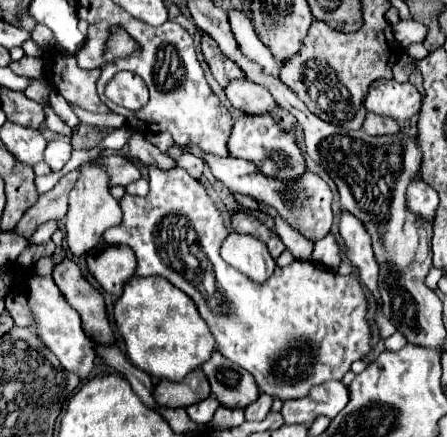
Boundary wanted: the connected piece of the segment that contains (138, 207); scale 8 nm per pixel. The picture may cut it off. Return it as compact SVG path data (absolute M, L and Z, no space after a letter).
M149 168L149 182L151 182L151 190L147 196L139 198L139 196L129 196L125 194L121 198L121 210L123 210L123 220L119 226L111 226L109 230L105 230L103 234L103 240L107 244L125 244L129 246L135 256L137 256L137 270L135 274L137 276L161 276L165 280L169 280L173 286L177 286L179 290L183 290L197 306L201 318L209 324L215 340L217 340L217 352L221 352L227 360L231 360L233 364L241 366L243 370L247 370L249 374L253 374L257 386L261 392L269 394L269 396L275 396L275 398L281 398L281 400L291 400L291 398L301 398L301 394L309 394L309 390L315 386L315 384L323 384L323 382L329 382L329 380L341 380L347 372L349 372L349 366L355 362L355 360L363 360L369 350L371 350L371 326L367 322L367 292L365 292L365 286L359 282L359 278L355 274L347 274L347 276L341 276L333 270L329 270L327 266L319 264L319 262L301 262L301 260L295 260L291 266L277 266L275 272L269 276L267 282L263 284L257 284L253 280L249 280L245 274L237 272L235 268L231 268L229 264L225 264L219 256L219 248L221 248L221 242L227 238L227 228L225 228L225 220L221 218L215 202L209 198L205 186L191 178L183 168L177 168L177 170L169 170L169 172L163 172L163 170L157 170L157 168Z

